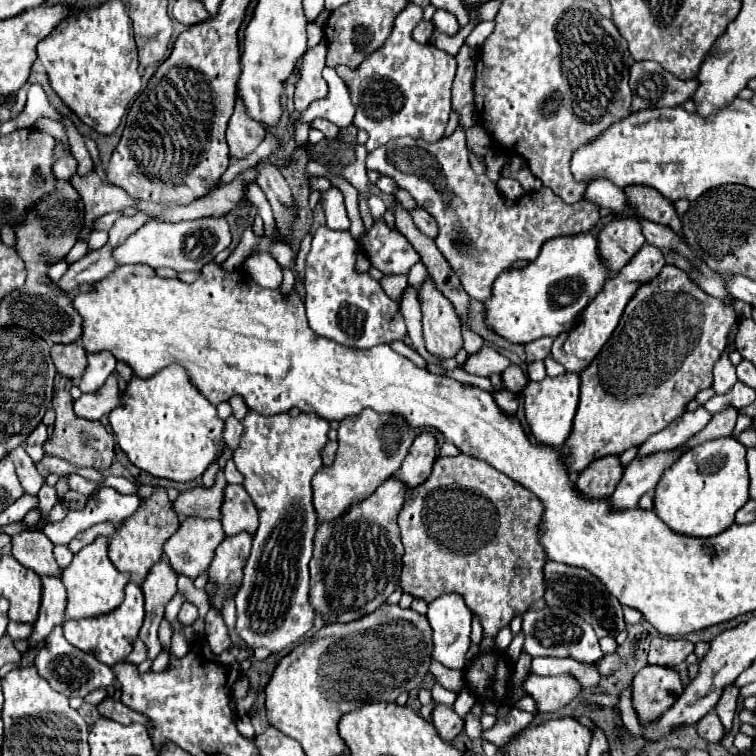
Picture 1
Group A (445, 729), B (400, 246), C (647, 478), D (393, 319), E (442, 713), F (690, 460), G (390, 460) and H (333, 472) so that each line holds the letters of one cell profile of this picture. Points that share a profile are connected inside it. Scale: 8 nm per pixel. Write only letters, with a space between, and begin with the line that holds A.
A E
B
C
D
F
G H

